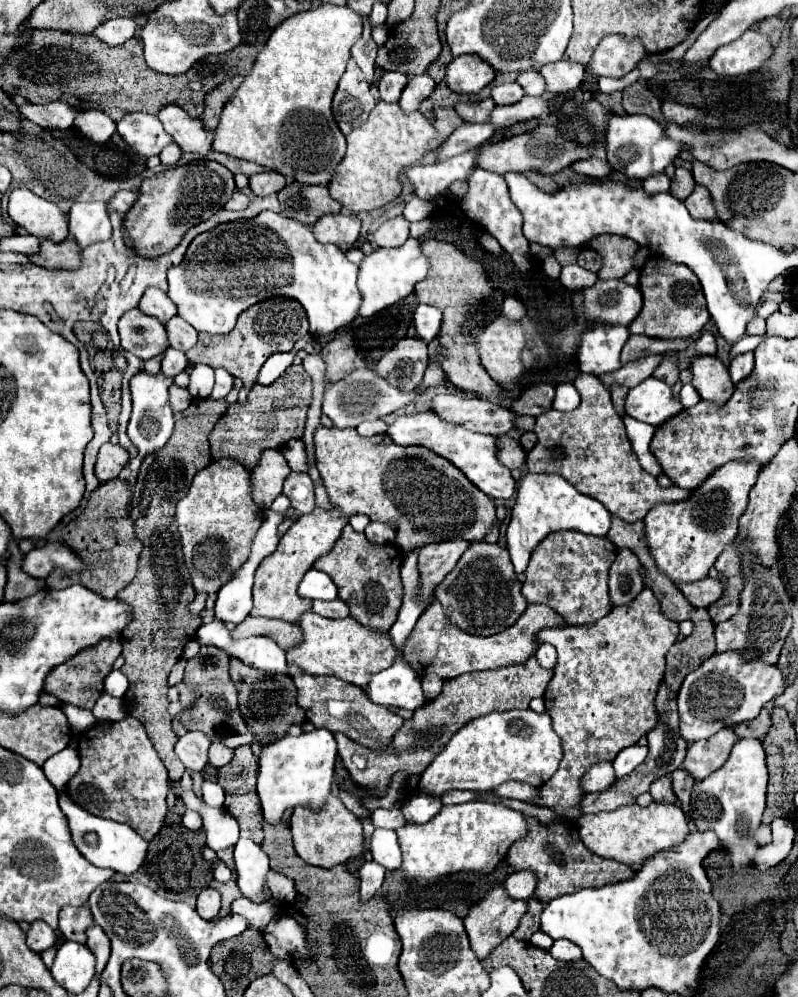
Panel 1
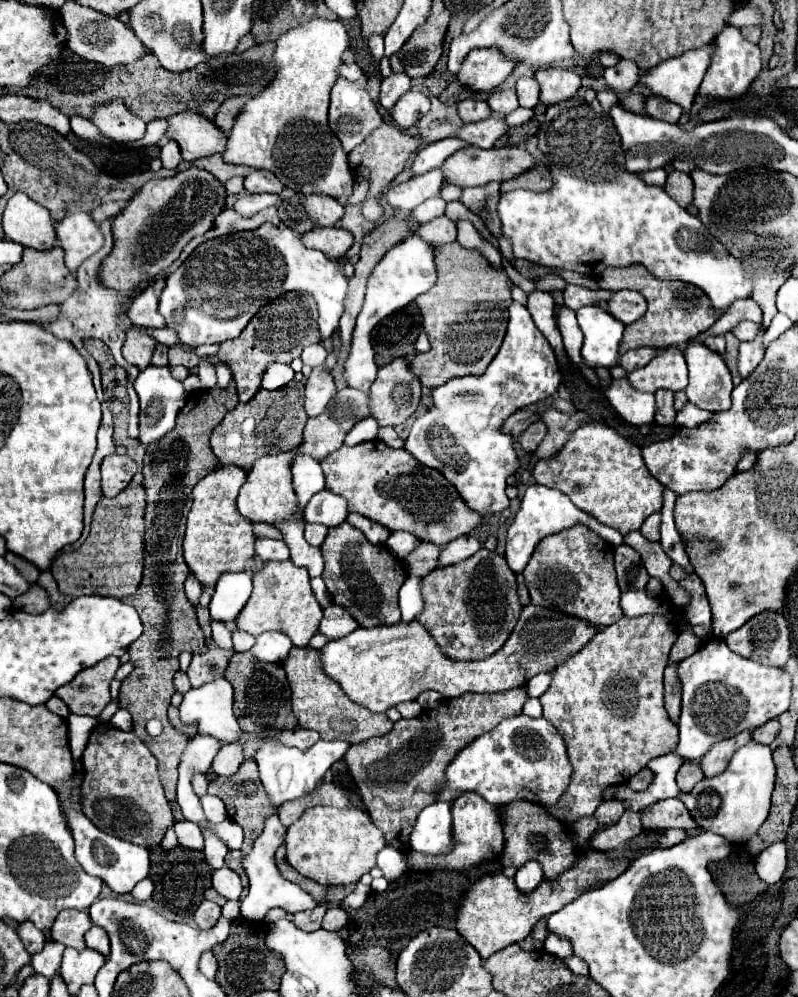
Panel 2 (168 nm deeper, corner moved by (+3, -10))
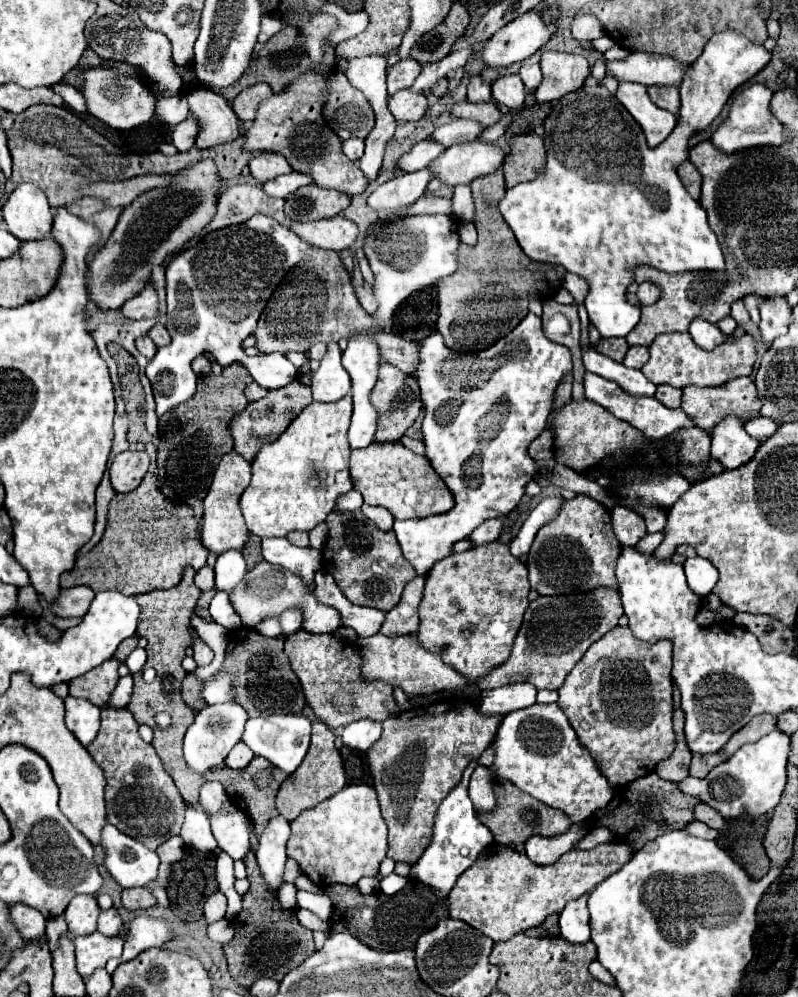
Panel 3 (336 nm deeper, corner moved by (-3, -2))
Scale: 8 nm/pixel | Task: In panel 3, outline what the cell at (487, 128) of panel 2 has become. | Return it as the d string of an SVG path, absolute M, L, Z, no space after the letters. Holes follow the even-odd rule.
M452 120L440 128L436 128L428 140L434 140L438 144L442 144L444 148L460 144L460 142L470 142L476 140L478 134L482 132L482 126L474 120Z

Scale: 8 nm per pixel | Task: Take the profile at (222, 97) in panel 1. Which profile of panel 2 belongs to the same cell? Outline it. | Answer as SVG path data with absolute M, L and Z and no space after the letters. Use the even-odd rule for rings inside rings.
M232 96L228 100L222 102L216 118L214 118L214 124L224 132L228 134L232 130L232 124L234 124L234 118L236 114L240 112L240 108L250 100L250 96Z

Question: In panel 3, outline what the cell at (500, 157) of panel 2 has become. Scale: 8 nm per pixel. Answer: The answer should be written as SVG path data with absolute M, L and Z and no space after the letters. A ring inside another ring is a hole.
M464 142L446 148L436 160L430 162L428 170L446 186L470 184L478 176L486 176L502 166L504 152L488 142Z

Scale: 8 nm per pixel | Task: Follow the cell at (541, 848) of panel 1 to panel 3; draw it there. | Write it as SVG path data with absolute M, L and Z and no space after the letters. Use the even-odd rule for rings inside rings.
M496 780L494 782L494 794L496 794L496 806L492 812L482 812L478 814L478 820L490 828L490 832L494 834L494 840L502 846L508 844L524 844L530 836L534 834L542 834L542 836L556 836L562 834L570 828L570 818L562 812L562 810L554 810L546 804L542 804L540 800L532 798L530 794L522 792L520 788L516 788L512 782L508 780Z

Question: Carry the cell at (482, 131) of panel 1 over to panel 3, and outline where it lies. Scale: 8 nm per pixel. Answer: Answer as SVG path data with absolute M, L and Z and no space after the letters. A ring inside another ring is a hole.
M422 140L412 146L410 152L402 154L396 162L396 170L400 172L414 172L426 168L438 154L442 152L442 146L430 144L430 140Z

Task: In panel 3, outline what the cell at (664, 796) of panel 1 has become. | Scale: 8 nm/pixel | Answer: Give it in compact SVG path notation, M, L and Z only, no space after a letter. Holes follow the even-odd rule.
M698 804L696 810L694 810L694 814L696 814L696 820L708 824L714 830L724 830L726 828L726 820L722 818L722 814L716 812L714 808L706 806L706 804Z

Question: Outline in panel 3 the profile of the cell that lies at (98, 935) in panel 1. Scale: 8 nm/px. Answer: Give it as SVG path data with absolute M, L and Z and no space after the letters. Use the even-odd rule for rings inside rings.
M116 908L100 912L98 932L102 932L104 936L116 936L116 934L122 932L122 918L120 918L120 914L118 914Z

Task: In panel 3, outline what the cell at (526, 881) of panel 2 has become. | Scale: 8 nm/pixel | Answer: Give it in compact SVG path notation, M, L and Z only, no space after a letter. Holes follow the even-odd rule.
M572 824L570 830L558 834L558 836L530 836L530 840L526 840L526 856L536 862L536 864L554 864L562 854L570 852L574 848L574 844L584 836L582 834L582 826L580 824Z

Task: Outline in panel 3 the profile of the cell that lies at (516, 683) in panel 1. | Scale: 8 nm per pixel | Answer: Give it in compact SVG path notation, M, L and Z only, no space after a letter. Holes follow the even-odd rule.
M444 698L436 704L412 708L398 716L390 716L382 724L384 724L384 732L380 740L366 754L374 778L374 788L378 792L378 800L382 806L382 816L388 824L388 844L390 844L388 858L412 866L416 864L416 860L422 856L422 852L428 848L432 840L434 816L438 812L440 802L448 796L452 788L458 786L464 768L472 760L480 758L480 754L488 748L490 740L494 738L494 732L498 730L500 718L498 716L484 718L474 704L464 702L460 698Z

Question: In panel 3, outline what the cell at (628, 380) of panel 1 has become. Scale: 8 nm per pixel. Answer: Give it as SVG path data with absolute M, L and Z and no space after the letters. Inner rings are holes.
M670 332L656 336L656 340L650 346L650 360L644 364L642 372L654 384L668 384L674 388L686 388L690 384L716 388L724 386L728 380L750 376L754 362L756 362L756 340L750 334L744 334L740 338L726 336L726 340L714 350L702 350L694 344L688 332Z

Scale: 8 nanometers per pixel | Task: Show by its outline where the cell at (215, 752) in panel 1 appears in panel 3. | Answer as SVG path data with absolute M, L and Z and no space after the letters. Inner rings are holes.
M238 742L232 750L230 750L230 754L228 754L228 758L226 758L226 766L228 768L246 768L250 762L252 762L252 758L254 758L254 752L244 744L244 742Z

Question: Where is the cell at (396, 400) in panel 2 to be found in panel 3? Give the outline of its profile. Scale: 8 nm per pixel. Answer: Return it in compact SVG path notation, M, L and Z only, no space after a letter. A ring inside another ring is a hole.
M386 362L380 364L378 382L370 394L370 402L378 412L378 430L374 434L374 442L398 442L406 434L406 430L414 424L414 420L422 410L420 388L416 380L410 374L404 374Z

